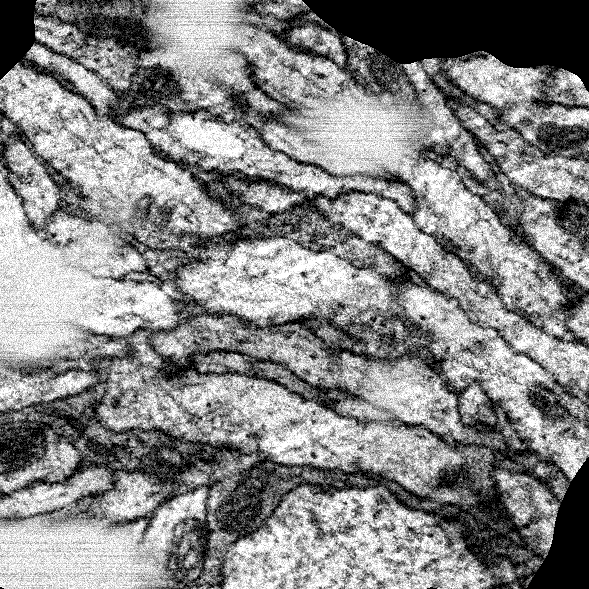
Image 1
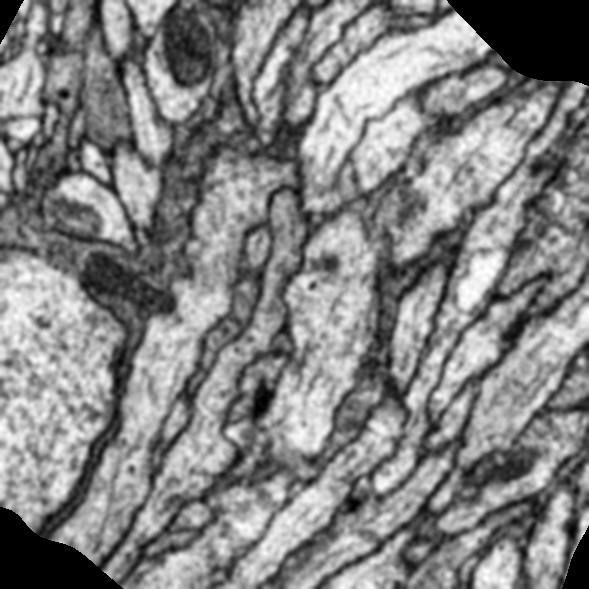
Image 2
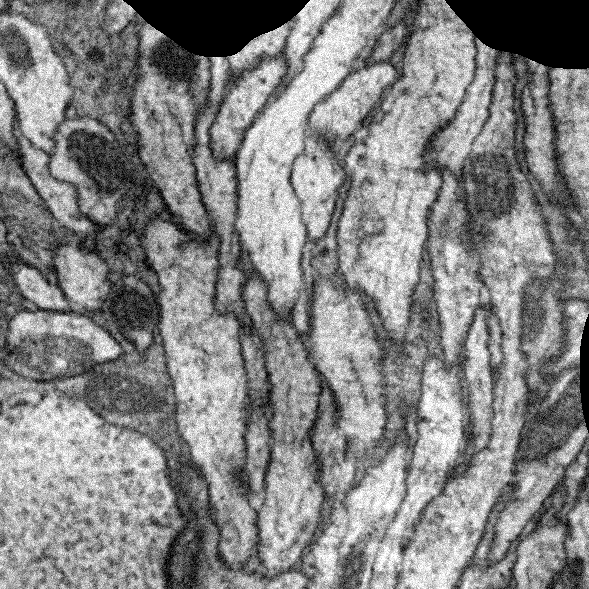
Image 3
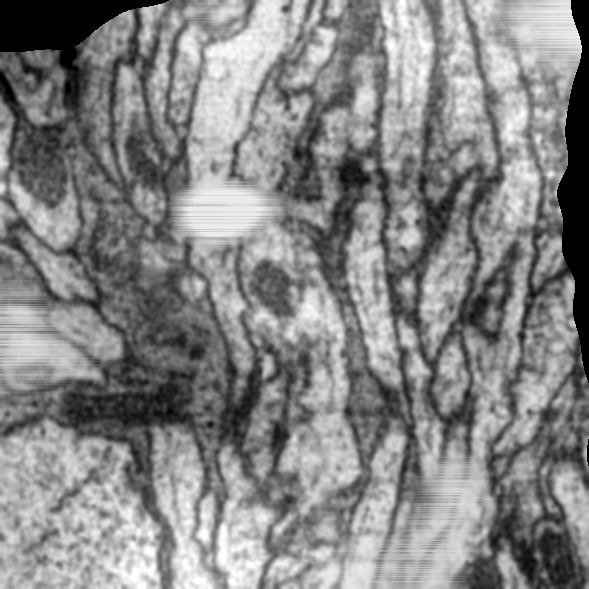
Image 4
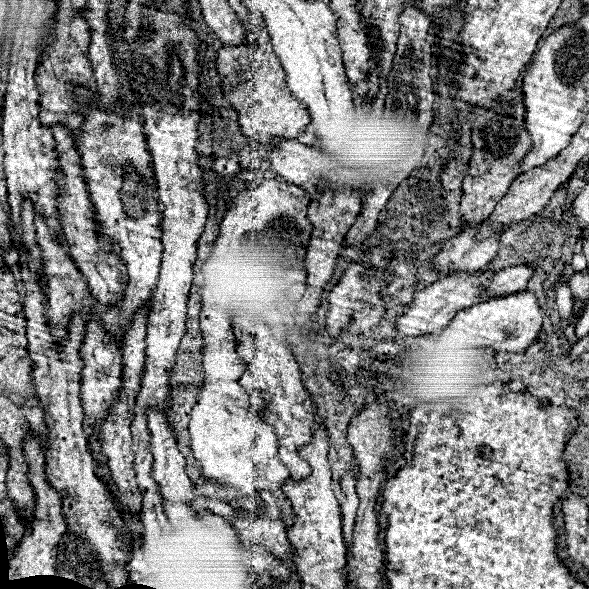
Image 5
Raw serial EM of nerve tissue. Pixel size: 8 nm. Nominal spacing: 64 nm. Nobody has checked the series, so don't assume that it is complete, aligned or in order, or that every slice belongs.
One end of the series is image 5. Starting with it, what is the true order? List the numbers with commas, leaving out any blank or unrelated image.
5, 4, 2, 1, 3

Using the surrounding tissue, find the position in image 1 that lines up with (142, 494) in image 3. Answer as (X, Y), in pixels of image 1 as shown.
(337, 522)

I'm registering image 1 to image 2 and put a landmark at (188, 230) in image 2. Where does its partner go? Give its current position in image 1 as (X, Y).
(192, 429)

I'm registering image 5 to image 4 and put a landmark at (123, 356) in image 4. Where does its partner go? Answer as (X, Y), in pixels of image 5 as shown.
(425, 317)

